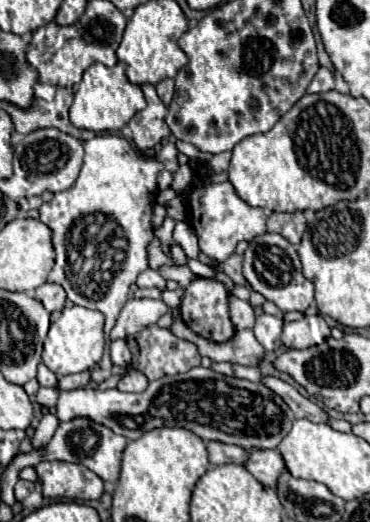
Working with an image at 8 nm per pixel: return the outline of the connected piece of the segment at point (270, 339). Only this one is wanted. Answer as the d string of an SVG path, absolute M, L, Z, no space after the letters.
M261 314L255 320L255 338L259 340L259 344L265 348L265 352L279 352L283 348L281 344L281 328L283 328L283 320L279 316L271 316L271 314Z

